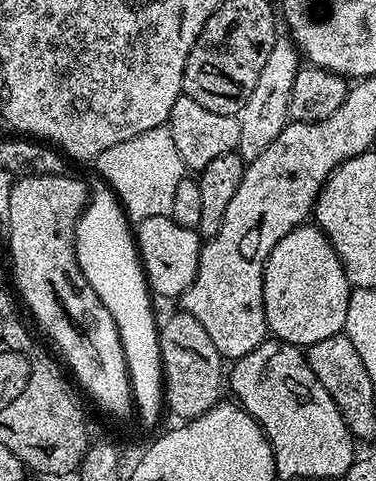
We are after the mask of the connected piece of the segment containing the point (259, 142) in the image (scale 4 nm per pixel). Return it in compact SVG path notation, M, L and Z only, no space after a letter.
M278 37L277 43L271 48L271 56L267 56L267 64L263 64L263 72L255 83L251 96L247 96L243 108L235 115L241 125L236 153L240 154L246 163L256 160L271 144L271 140L275 140L275 136L283 132L286 122L290 121L291 84L295 84L295 76L302 66L303 58L296 45L288 37Z

